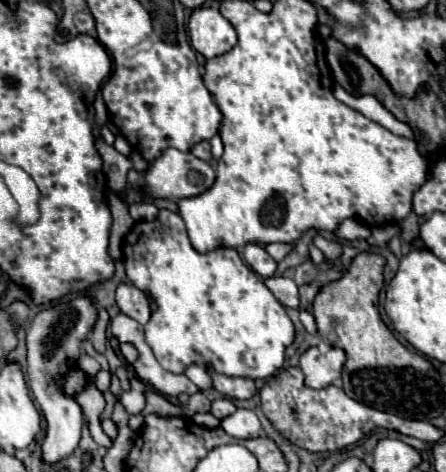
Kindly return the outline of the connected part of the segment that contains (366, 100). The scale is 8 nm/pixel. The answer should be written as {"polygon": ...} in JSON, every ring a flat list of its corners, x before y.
{"polygon":[[340,85,334,87,334,95,346,103,348,107,360,111,362,115,366,115,368,119,380,123,382,127,386,127,388,131,400,135,400,137,412,137,412,129,408,129,408,125,404,125,404,121,396,121,396,117,392,117,392,113,388,113,388,109,384,109,384,105,380,105,380,101,376,101,376,97,352,97,348,91,344,91]]}

